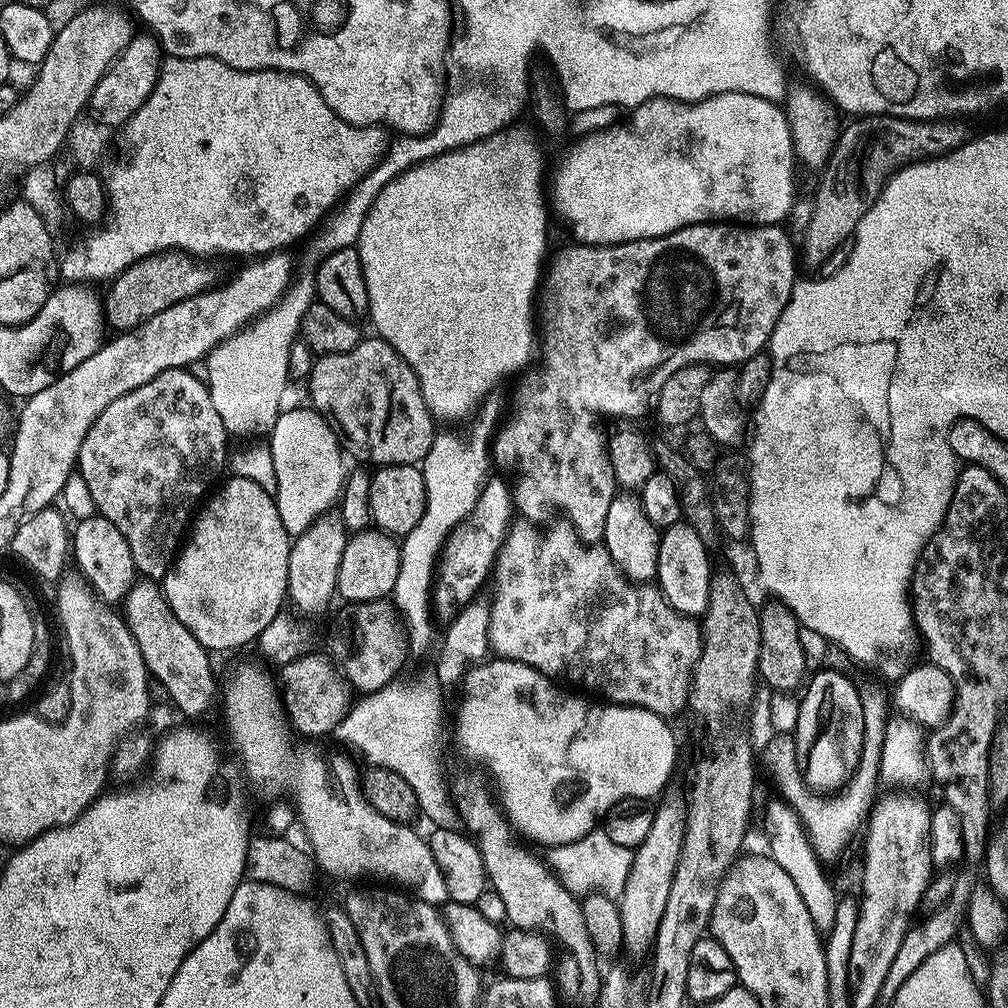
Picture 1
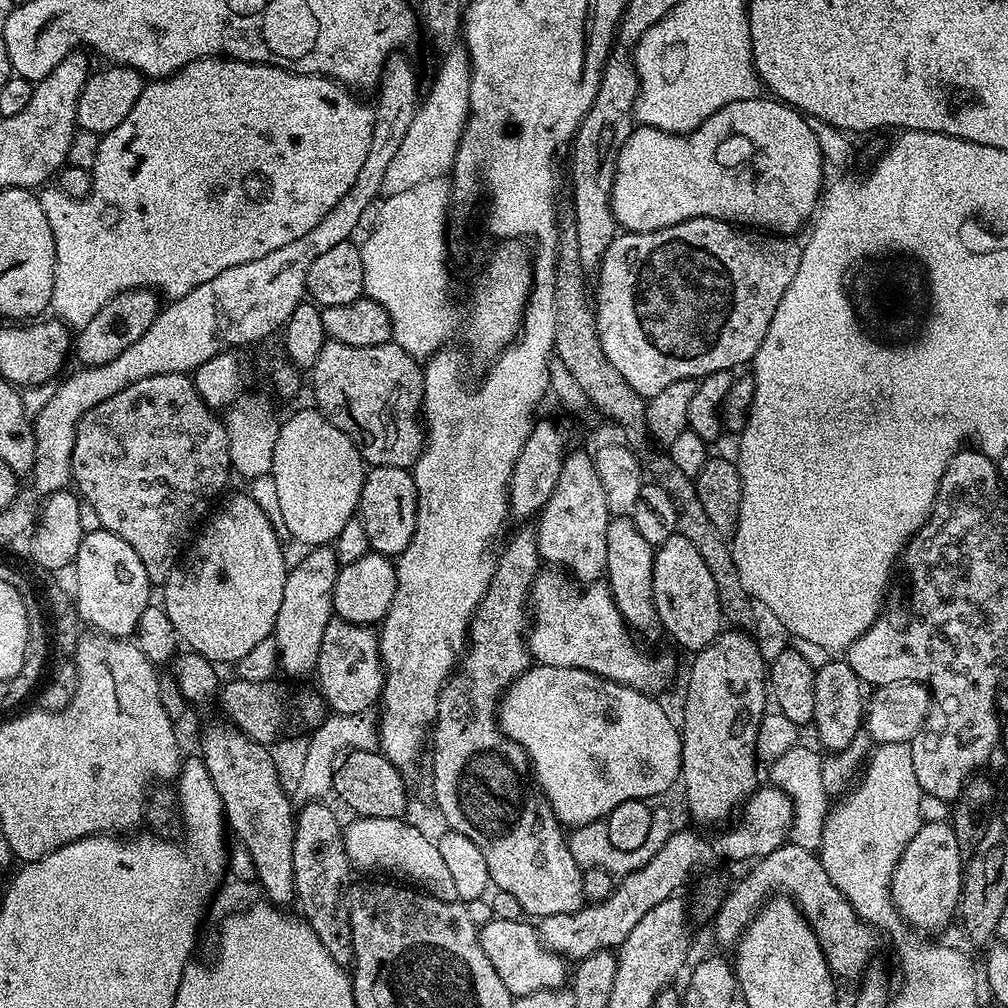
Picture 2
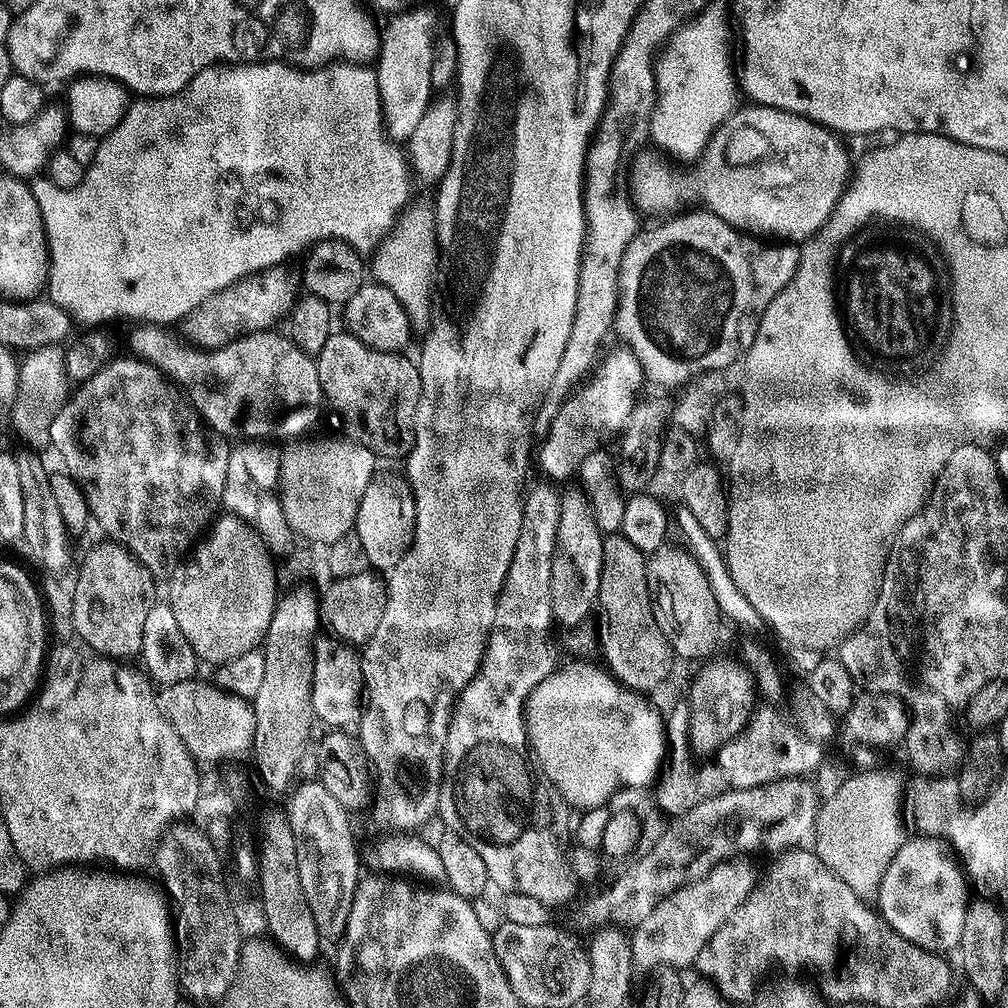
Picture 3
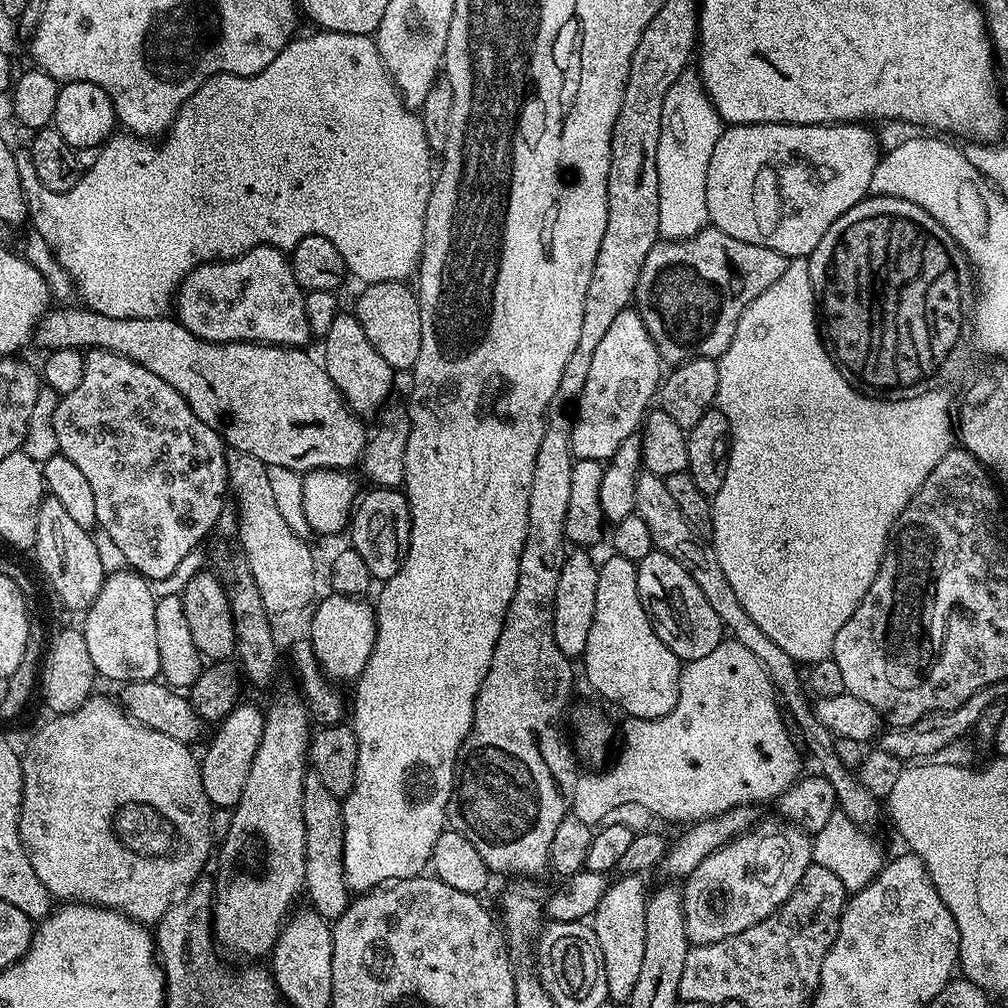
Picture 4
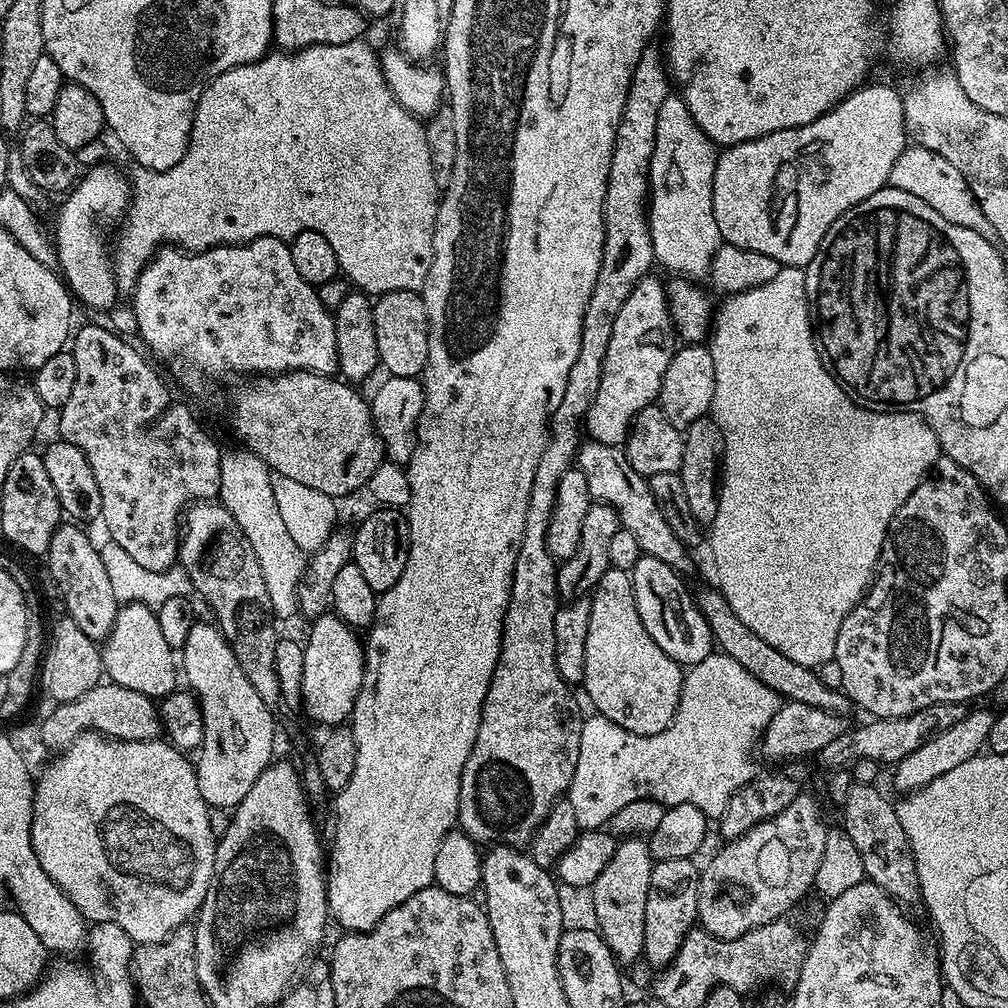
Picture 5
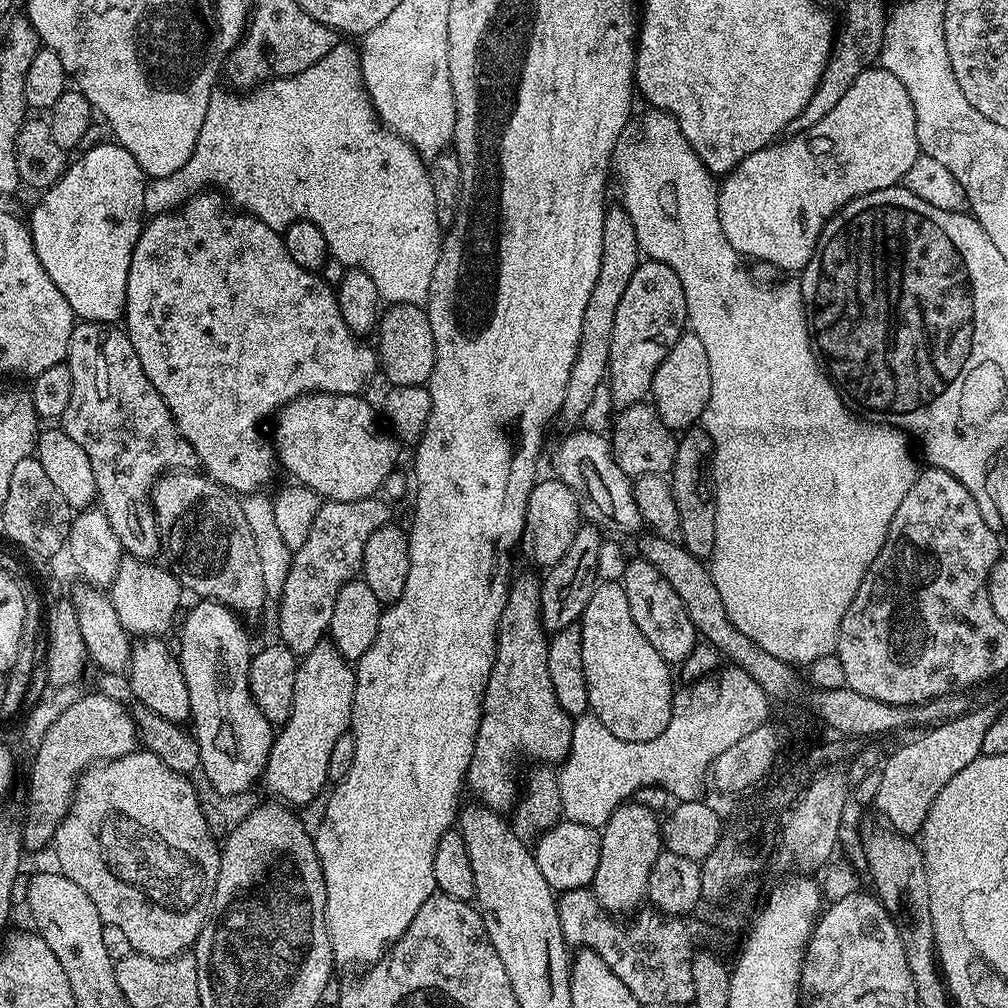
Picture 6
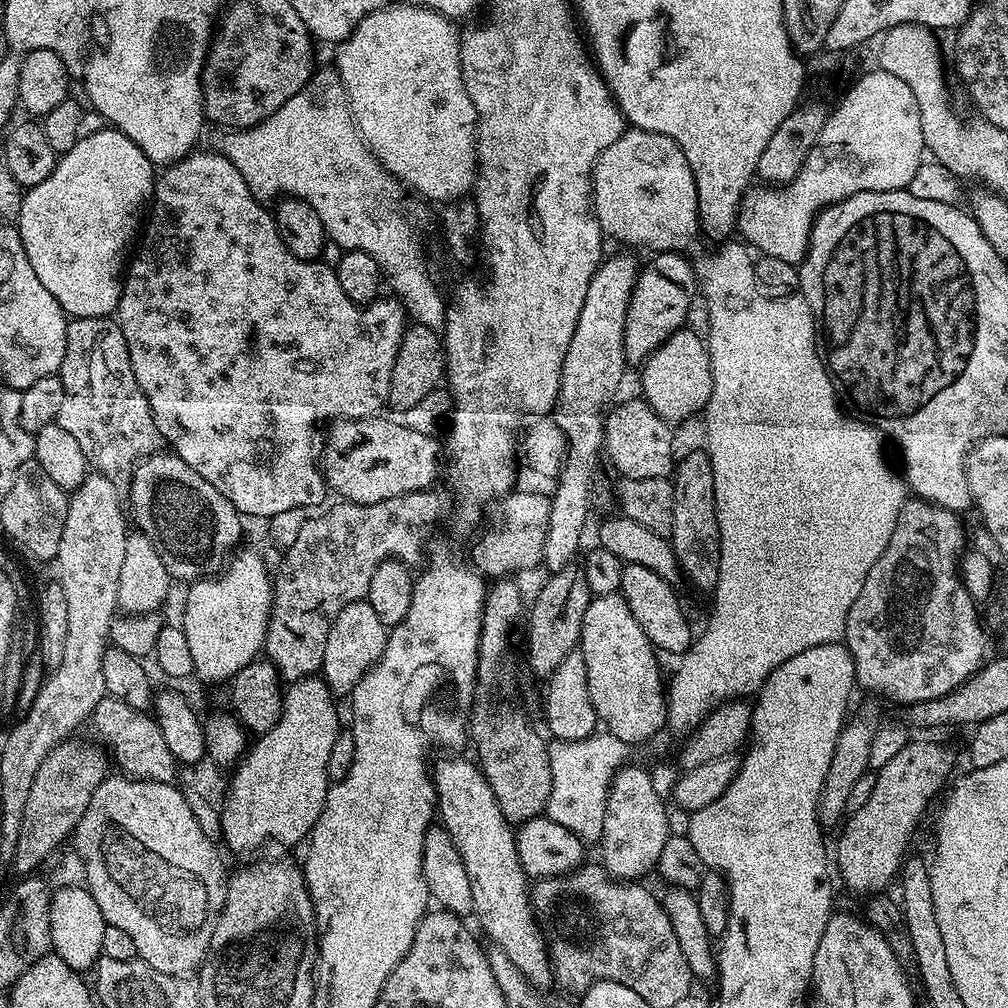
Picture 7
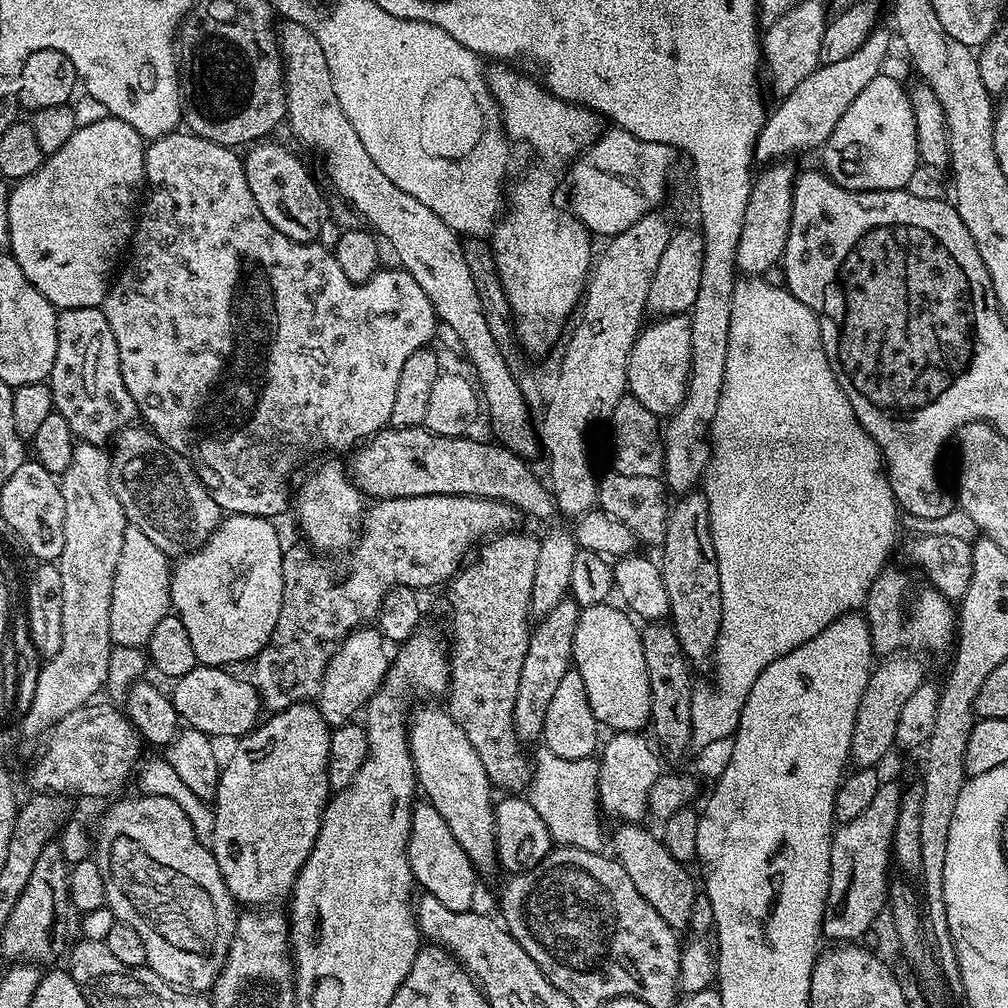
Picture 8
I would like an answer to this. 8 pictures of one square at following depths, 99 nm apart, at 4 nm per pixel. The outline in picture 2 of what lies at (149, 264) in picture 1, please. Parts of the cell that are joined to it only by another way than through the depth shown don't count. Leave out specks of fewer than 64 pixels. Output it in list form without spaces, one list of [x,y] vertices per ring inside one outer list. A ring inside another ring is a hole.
[[[132,288],[129,292],[120,292],[110,298],[106,306],[102,306],[102,310],[98,310],[98,314],[94,314],[94,318],[90,318],[90,322],[79,329],[75,337],[74,356],[81,360],[79,363],[85,368],[93,368],[114,362],[114,358],[118,358],[126,346],[134,346],[134,342],[138,342],[138,338],[150,330],[162,307],[162,300],[159,299],[161,297],[150,288]]]

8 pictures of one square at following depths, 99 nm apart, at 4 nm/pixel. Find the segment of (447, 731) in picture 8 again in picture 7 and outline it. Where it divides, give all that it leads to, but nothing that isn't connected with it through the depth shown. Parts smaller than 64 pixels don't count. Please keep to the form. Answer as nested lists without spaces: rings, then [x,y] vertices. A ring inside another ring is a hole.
[[[444,754],[440,761],[435,761],[432,772],[432,783],[436,786],[436,806],[439,823],[454,838],[454,846],[458,846],[458,854],[462,854],[462,862],[466,862],[466,874],[470,877],[470,891],[474,893],[472,907],[475,919],[480,919],[484,932],[493,940],[495,947],[504,952],[518,966],[518,970],[528,979],[529,984],[537,990],[553,987],[552,958],[548,954],[548,942],[540,927],[538,917],[532,911],[532,894],[530,877],[522,870],[522,862],[516,849],[516,834],[513,825],[508,823],[506,814],[502,814],[502,806],[498,806],[498,798],[494,798],[494,790],[490,790],[490,782],[480,770],[479,763],[471,759],[463,760],[460,754]]]

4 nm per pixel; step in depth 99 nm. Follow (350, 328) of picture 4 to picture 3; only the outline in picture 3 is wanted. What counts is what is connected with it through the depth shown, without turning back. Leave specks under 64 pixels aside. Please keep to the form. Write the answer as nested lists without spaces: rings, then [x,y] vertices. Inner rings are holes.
[[[347,330],[333,331],[330,338],[326,338],[326,346],[322,346],[322,350],[315,356],[315,362],[318,366],[318,382],[322,382],[322,390],[324,391],[324,398],[329,409],[333,408],[334,411],[340,415],[340,420],[344,423],[344,428],[349,437],[355,440],[357,444],[366,446],[371,452],[376,453],[377,457],[384,458],[384,456],[400,456],[400,458],[407,457],[408,451],[412,449],[414,442],[414,414],[418,406],[418,398],[422,390],[422,382],[420,381],[420,370],[415,359],[407,360],[407,355],[398,352],[379,352],[370,346],[366,346],[361,342],[357,336],[352,335]]]

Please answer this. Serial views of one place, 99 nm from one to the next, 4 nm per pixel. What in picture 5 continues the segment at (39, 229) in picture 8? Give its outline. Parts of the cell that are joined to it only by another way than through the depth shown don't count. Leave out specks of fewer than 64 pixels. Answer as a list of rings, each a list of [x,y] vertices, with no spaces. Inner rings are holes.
[[[100,164],[89,172],[87,169],[63,200],[64,205],[56,216],[56,232],[54,228],[56,262],[62,279],[72,296],[79,303],[81,300],[88,310],[107,310],[117,303],[118,289],[110,248],[104,245],[104,239],[108,228],[115,229],[128,211],[129,177],[108,164]]]

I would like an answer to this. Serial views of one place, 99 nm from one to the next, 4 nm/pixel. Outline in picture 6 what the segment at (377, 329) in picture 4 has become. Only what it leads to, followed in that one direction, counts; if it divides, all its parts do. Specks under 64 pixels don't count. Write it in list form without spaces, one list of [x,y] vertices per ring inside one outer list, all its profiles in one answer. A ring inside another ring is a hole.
[[[393,304],[387,311],[378,320],[378,360],[382,365],[382,376],[384,372],[389,380],[387,383],[397,388],[427,385],[436,361],[434,330],[430,330],[427,311],[419,304]]]

